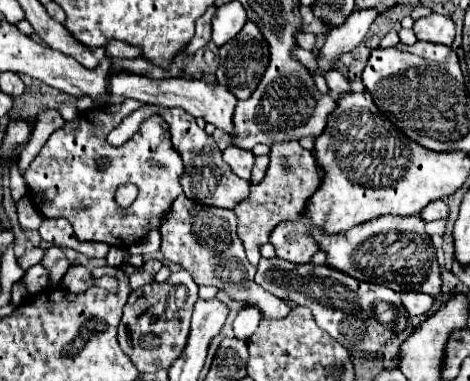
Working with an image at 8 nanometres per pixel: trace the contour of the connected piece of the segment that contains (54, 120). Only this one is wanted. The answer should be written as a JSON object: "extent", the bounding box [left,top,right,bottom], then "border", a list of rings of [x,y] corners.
{"extent":[19,108,64,172],"border":[[[43,108],[35,120],[33,126],[33,134],[31,140],[27,142],[27,146],[23,148],[23,152],[19,154],[19,170],[25,172],[27,166],[31,164],[33,156],[43,148],[43,144],[47,142],[47,138],[51,136],[51,132],[64,126],[64,119],[55,108]]]}

